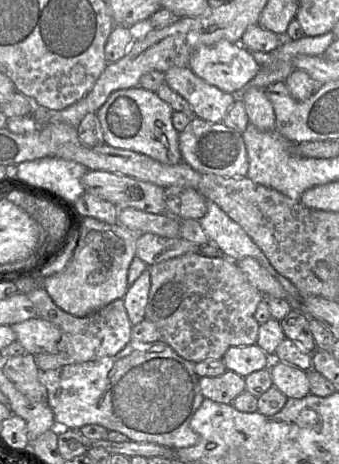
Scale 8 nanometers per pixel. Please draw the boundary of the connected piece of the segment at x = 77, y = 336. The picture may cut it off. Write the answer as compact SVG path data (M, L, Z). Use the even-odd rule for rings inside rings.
M39 287L26 295L33 303L37 316L52 323L62 333L59 351L56 354L40 353L34 355L40 371L115 356L132 340L133 325L129 321L123 299L116 300L88 316L77 317L59 308L43 287Z

